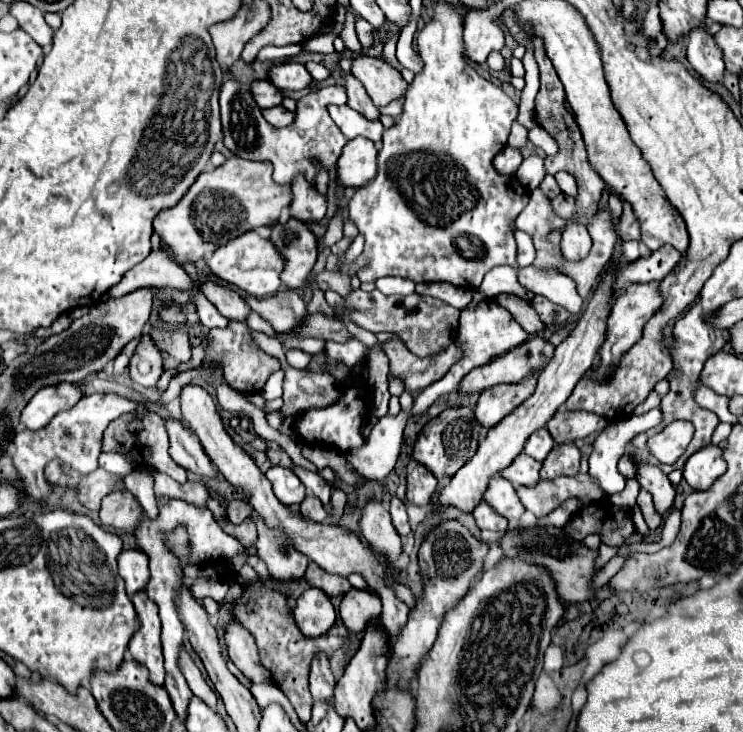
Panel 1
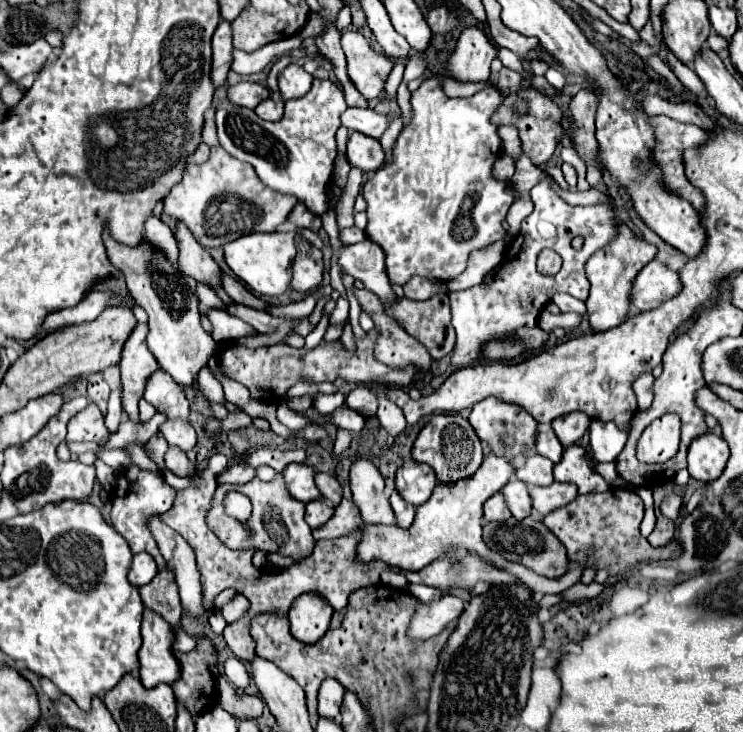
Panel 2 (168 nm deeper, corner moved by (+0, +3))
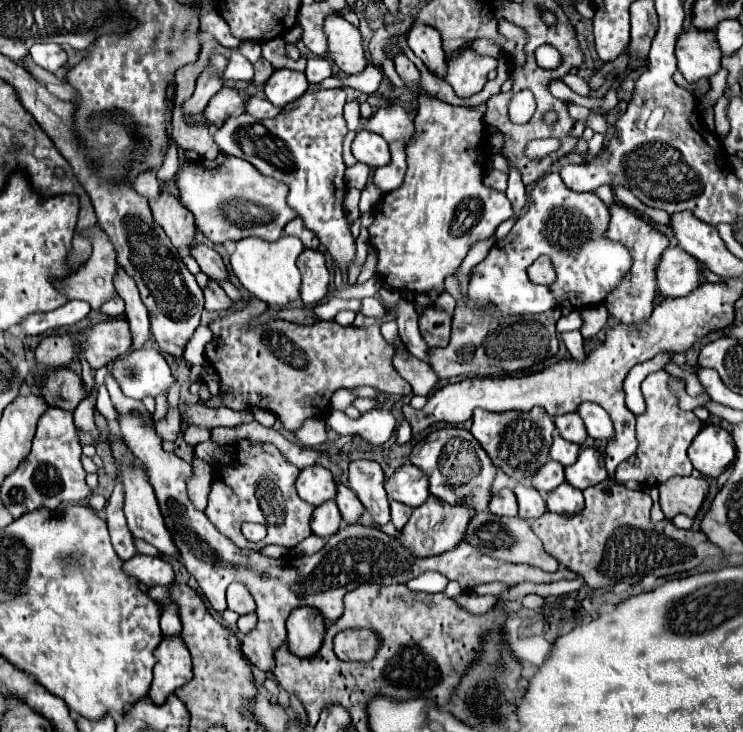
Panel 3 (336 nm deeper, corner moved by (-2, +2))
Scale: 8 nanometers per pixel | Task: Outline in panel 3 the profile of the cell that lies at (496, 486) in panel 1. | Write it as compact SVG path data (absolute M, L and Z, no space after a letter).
M518 485L514 489L516 497L518 497L518 515L522 519L536 519L540 515L546 513L546 501L544 497L534 489L534 487L524 487L524 485Z

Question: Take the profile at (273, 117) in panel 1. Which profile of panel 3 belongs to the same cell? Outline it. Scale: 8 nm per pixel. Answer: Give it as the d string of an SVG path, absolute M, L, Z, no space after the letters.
M250 97L246 101L246 113L256 117L256 119L268 119L268 117L276 117L280 113L278 107L274 107L272 103L268 103L268 99L260 99L260 97Z

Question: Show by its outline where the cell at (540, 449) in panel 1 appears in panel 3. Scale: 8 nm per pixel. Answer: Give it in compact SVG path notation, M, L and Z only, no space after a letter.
M558 435L554 437L554 443L552 443L552 447L550 447L550 457L552 457L554 461L558 461L558 463L562 463L562 465L566 467L566 465L576 463L578 453L580 453L580 445L570 443L570 441L566 441L566 439L558 437Z

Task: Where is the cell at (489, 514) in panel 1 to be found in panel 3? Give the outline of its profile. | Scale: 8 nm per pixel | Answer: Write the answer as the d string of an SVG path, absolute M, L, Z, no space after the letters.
M500 489L498 493L492 495L488 509L494 515L506 515L506 517L516 517L518 515L518 505L516 505L516 495L510 489Z

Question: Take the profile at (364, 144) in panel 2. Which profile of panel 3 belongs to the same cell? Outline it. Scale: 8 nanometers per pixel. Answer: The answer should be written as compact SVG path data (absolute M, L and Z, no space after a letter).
M360 131L352 143L354 157L360 163L366 163L368 167L382 167L390 163L390 149L388 143L380 137L374 135L372 131Z

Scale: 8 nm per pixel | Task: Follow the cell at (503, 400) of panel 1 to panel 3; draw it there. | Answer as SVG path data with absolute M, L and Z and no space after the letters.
M532 407L530 411L508 411L508 413L474 411L470 433L478 439L478 443L488 453L492 463L498 469L502 469L508 477L516 481L530 481L532 475L550 459L548 453L554 429L556 429L554 419L544 409Z

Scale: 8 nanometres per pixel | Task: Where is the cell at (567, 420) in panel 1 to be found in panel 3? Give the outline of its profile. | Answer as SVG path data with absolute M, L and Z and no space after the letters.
M564 413L564 415L558 415L554 417L554 423L560 431L560 435L572 443L584 443L586 441L586 427L582 423L582 419L576 415L576 413Z

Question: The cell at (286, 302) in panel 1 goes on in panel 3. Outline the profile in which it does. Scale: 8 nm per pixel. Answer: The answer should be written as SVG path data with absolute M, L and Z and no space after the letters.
M194 243L192 249L190 249L190 255L196 259L196 263L200 265L200 269L210 279L214 279L214 281L216 279L228 279L228 271L226 271L226 267L222 263L222 257L214 249L206 247L204 243Z

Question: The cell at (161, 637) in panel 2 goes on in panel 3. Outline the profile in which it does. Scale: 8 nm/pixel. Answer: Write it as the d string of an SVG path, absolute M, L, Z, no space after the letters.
M164 639L156 649L158 663L154 665L154 679L150 687L150 699L162 705L170 693L186 685L192 679L192 659L190 651L184 647L182 639Z

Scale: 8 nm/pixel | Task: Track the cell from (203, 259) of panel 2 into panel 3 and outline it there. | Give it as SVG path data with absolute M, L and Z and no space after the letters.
M160 193L150 201L150 209L156 223L160 223L170 241L176 243L174 247L188 251L194 243L194 215L180 203L180 199L170 193Z

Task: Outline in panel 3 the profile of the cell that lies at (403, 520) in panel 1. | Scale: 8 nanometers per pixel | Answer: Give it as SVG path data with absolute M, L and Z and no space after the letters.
M394 499L390 501L390 511L392 511L392 523L394 523L396 529L402 529L408 523L410 513L412 513L412 509L408 505L402 505L402 503L394 501Z

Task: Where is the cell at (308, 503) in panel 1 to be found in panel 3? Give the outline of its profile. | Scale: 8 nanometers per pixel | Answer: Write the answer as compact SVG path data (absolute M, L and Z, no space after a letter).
M326 501L314 509L312 515L312 533L318 537L330 537L342 527L342 515L336 501Z

